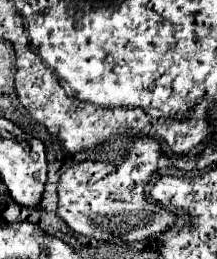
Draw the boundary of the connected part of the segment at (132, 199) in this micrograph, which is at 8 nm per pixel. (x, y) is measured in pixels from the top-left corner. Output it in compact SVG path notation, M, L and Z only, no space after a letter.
M141 138L127 144L127 158L119 166L91 160L71 166L59 178L57 214L77 234L107 242L121 242L119 238L127 234L137 238L145 238L147 232L163 234L167 226L175 224L177 214L167 212L159 204L153 204L145 198L149 172L157 170L159 158L159 144L155 140Z

